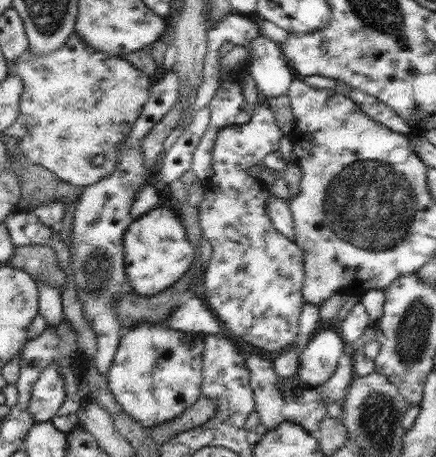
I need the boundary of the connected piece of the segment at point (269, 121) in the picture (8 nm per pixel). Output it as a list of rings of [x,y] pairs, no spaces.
[[[256,103],[252,110],[250,125],[225,127],[216,137],[212,153],[213,174],[204,182],[204,197],[199,204],[200,230],[213,249],[212,259],[203,274],[206,304],[218,316],[218,320],[229,328],[235,338],[251,344],[253,348],[269,353],[282,353],[298,337],[298,324],[304,305],[302,295],[304,252],[301,247],[284,234],[277,232],[267,215],[269,188],[256,176],[255,164],[262,164],[265,156],[279,149],[283,134],[275,114],[265,104]]]

